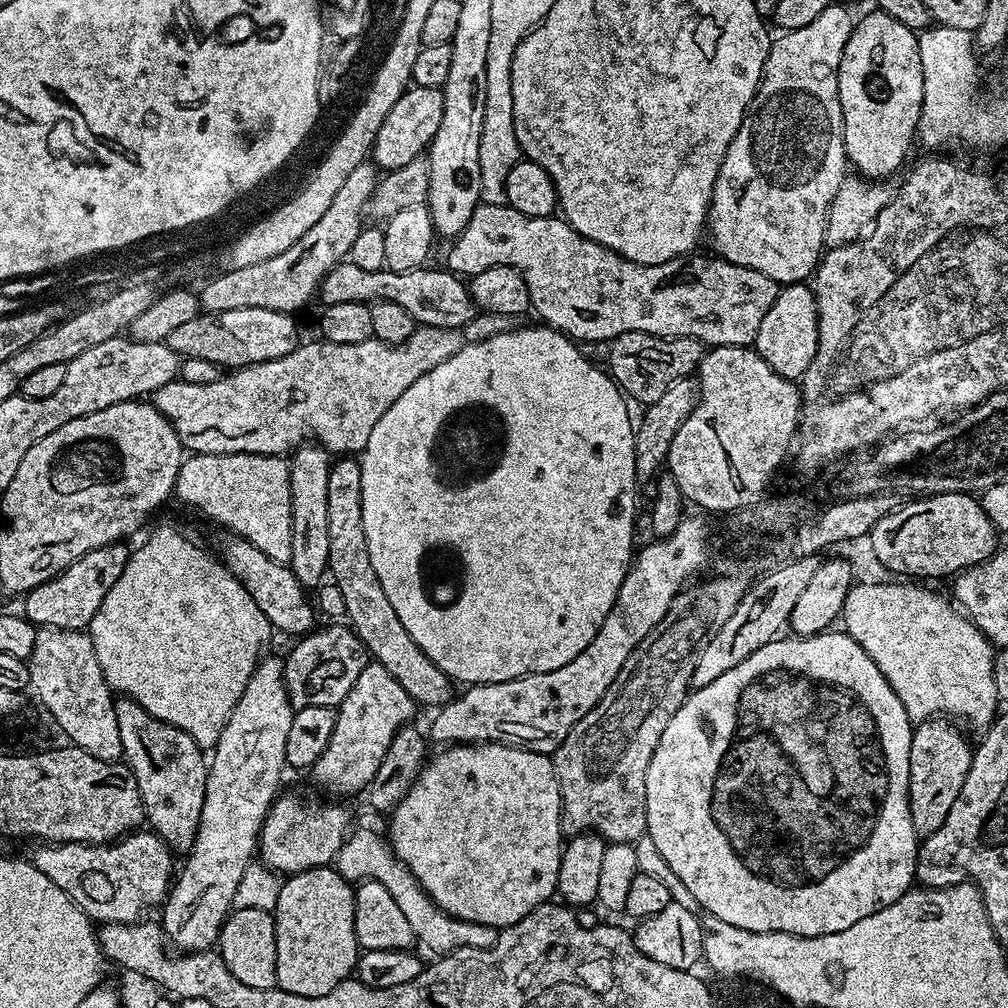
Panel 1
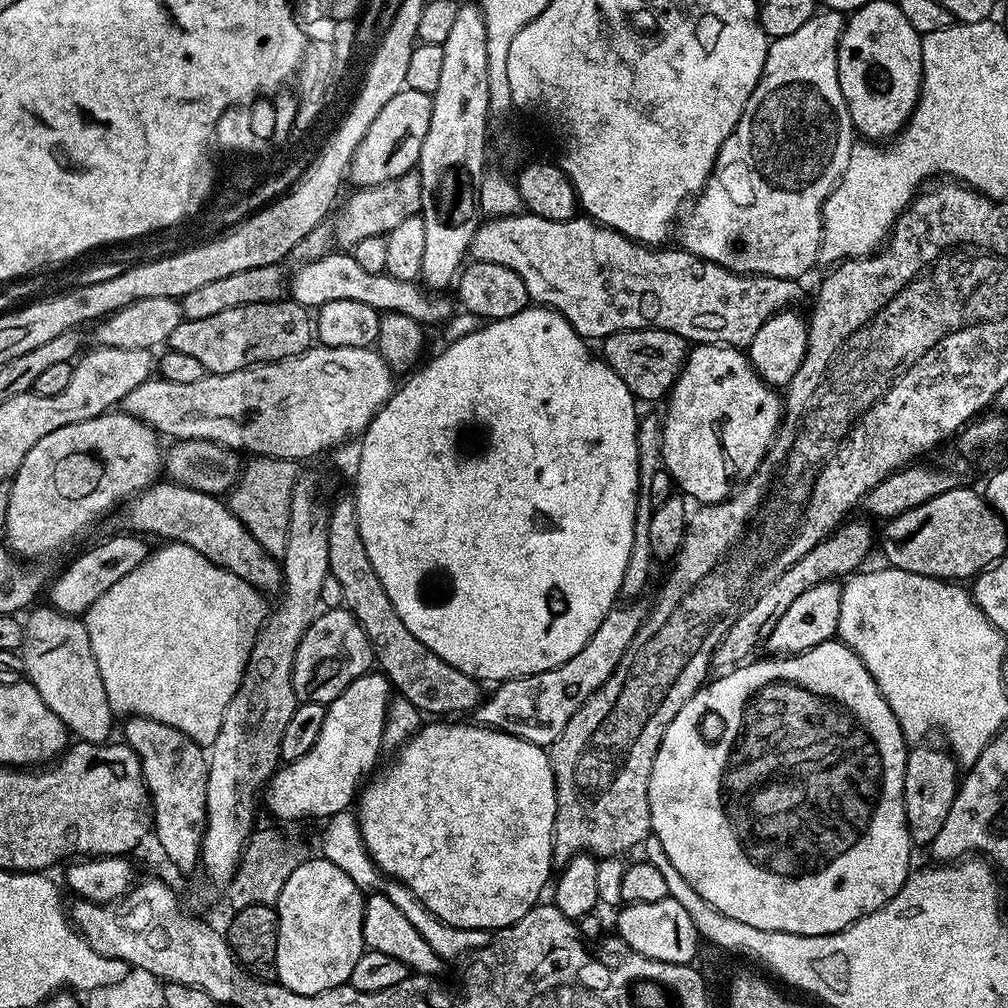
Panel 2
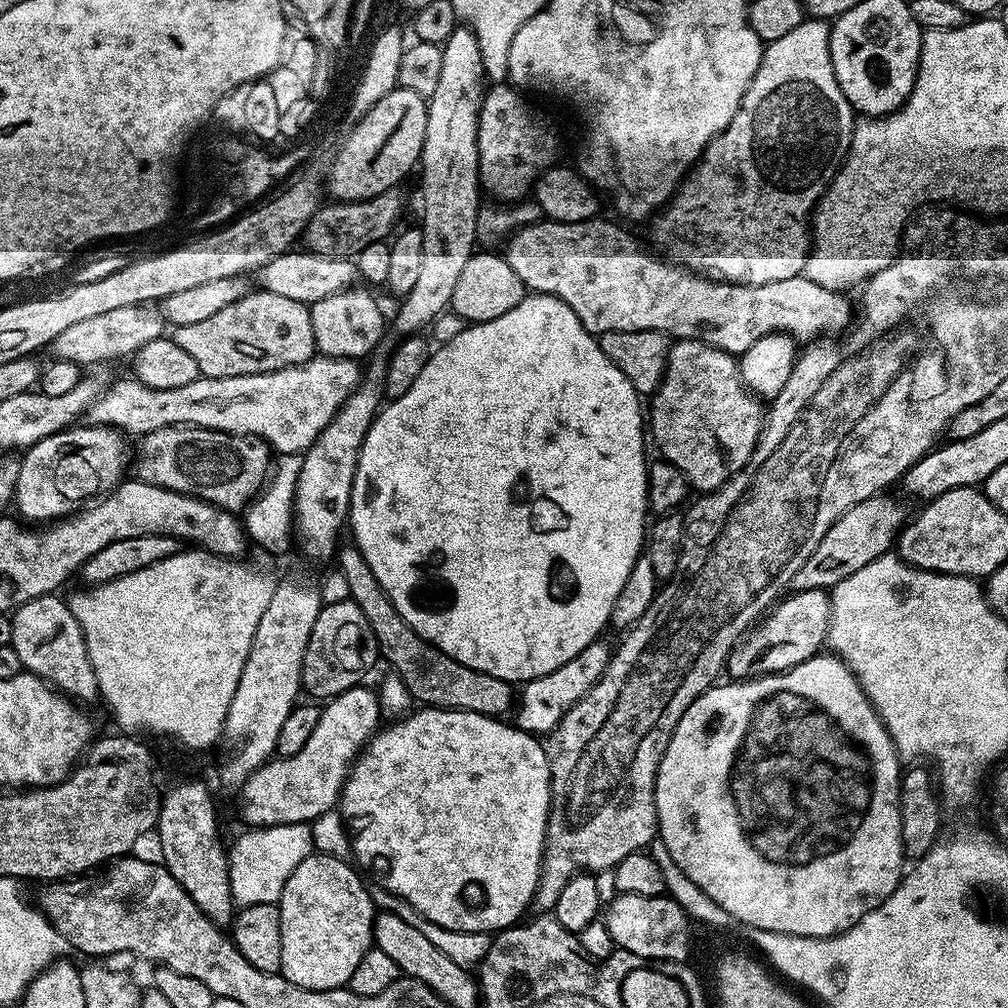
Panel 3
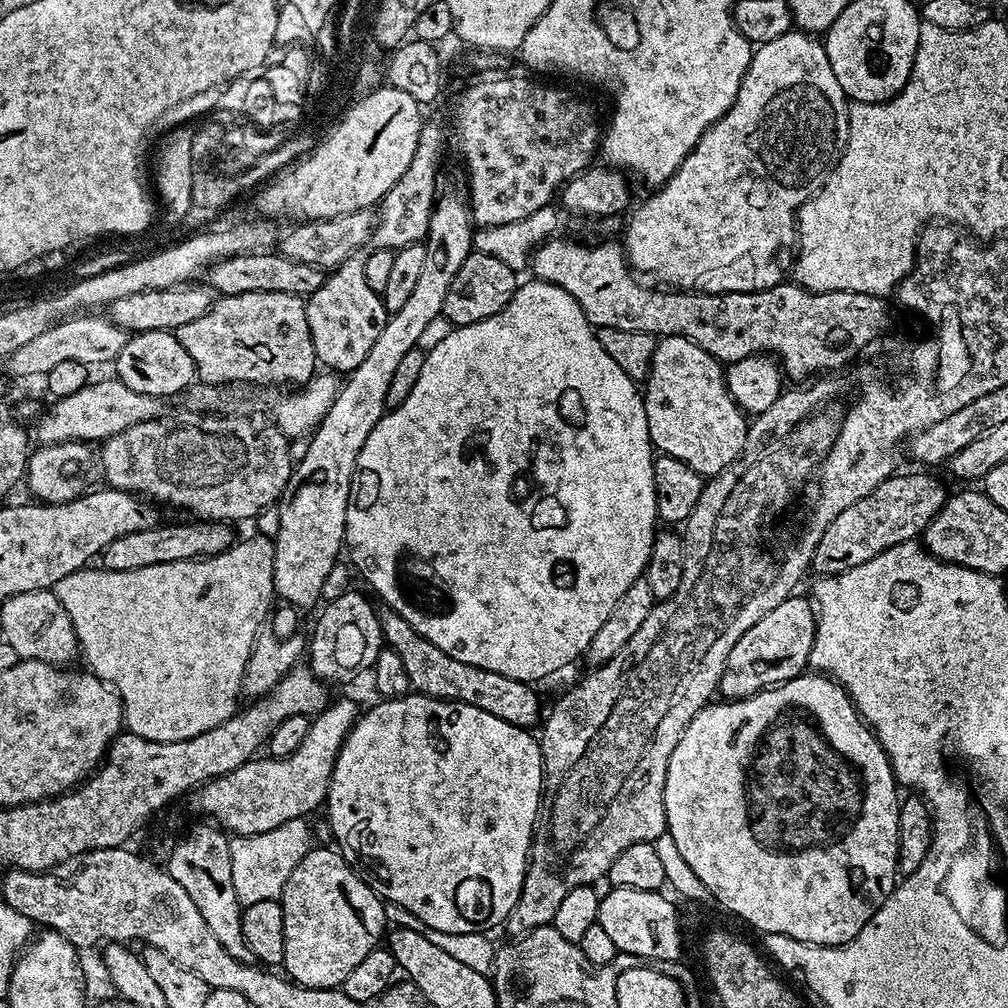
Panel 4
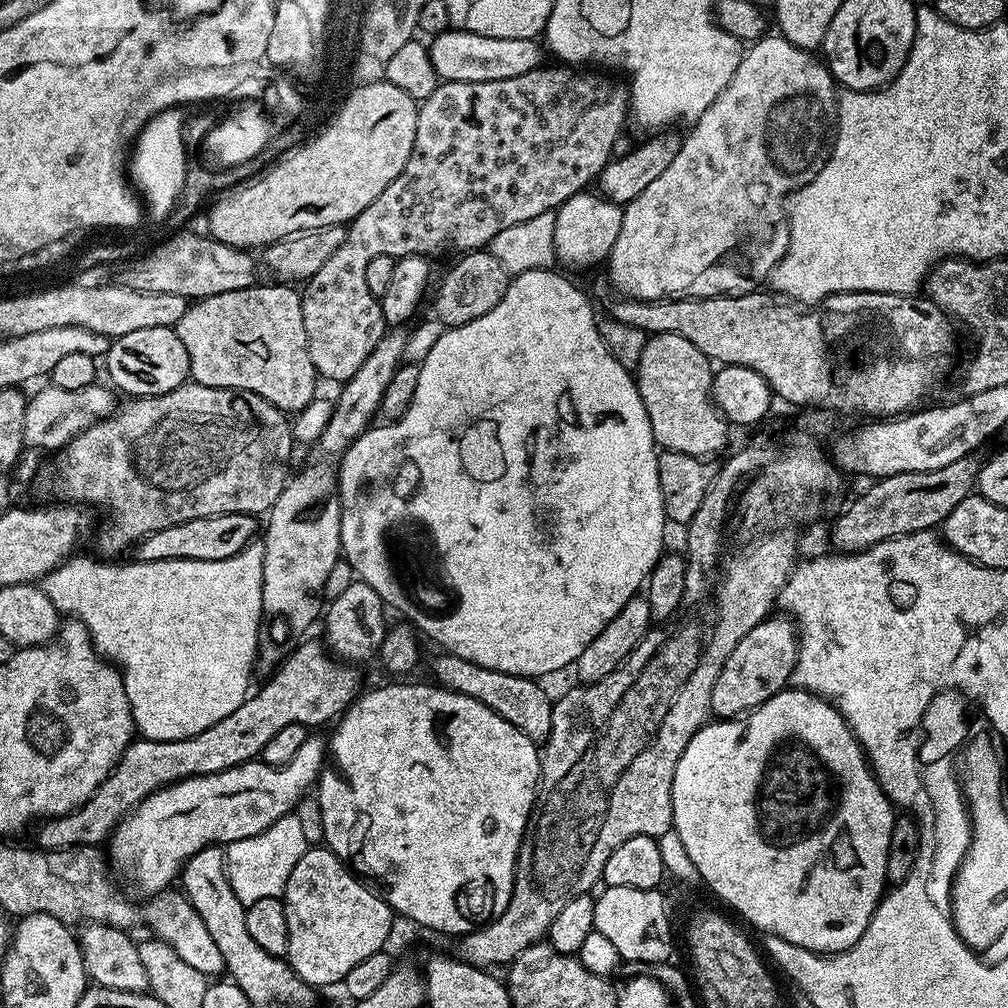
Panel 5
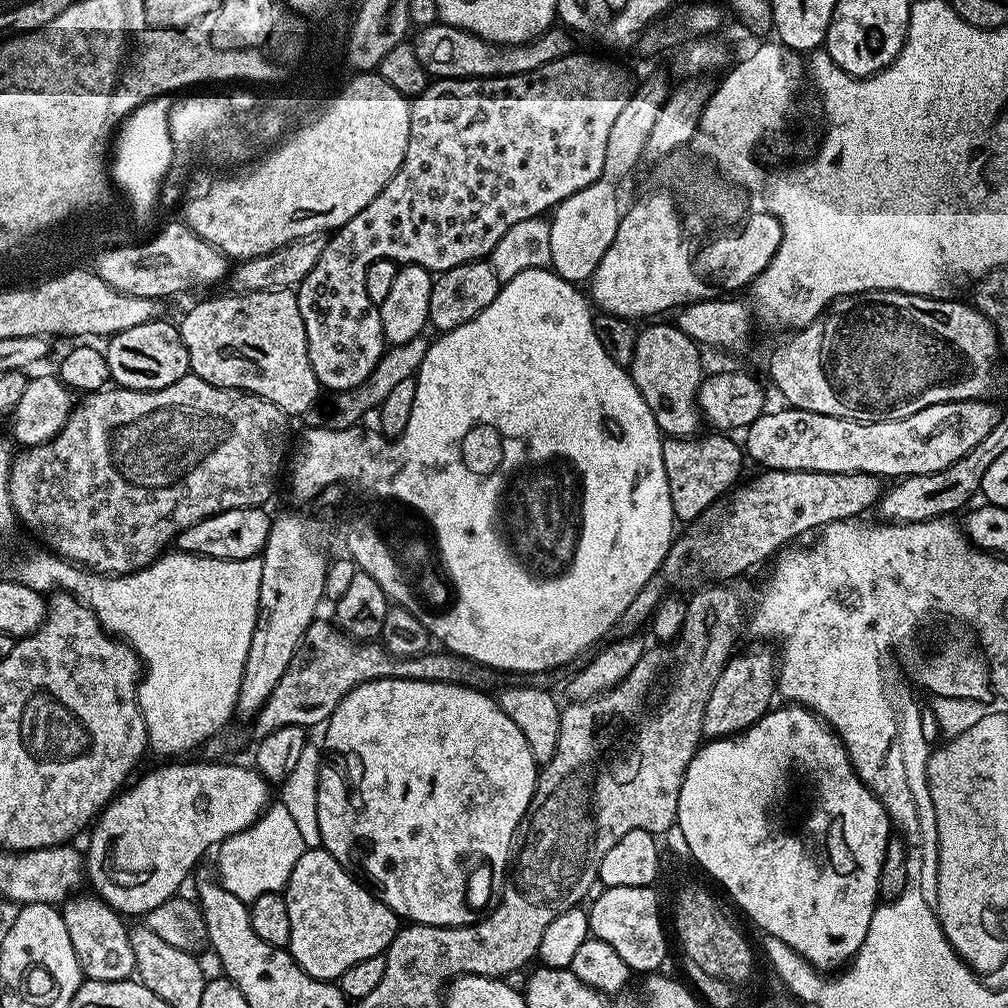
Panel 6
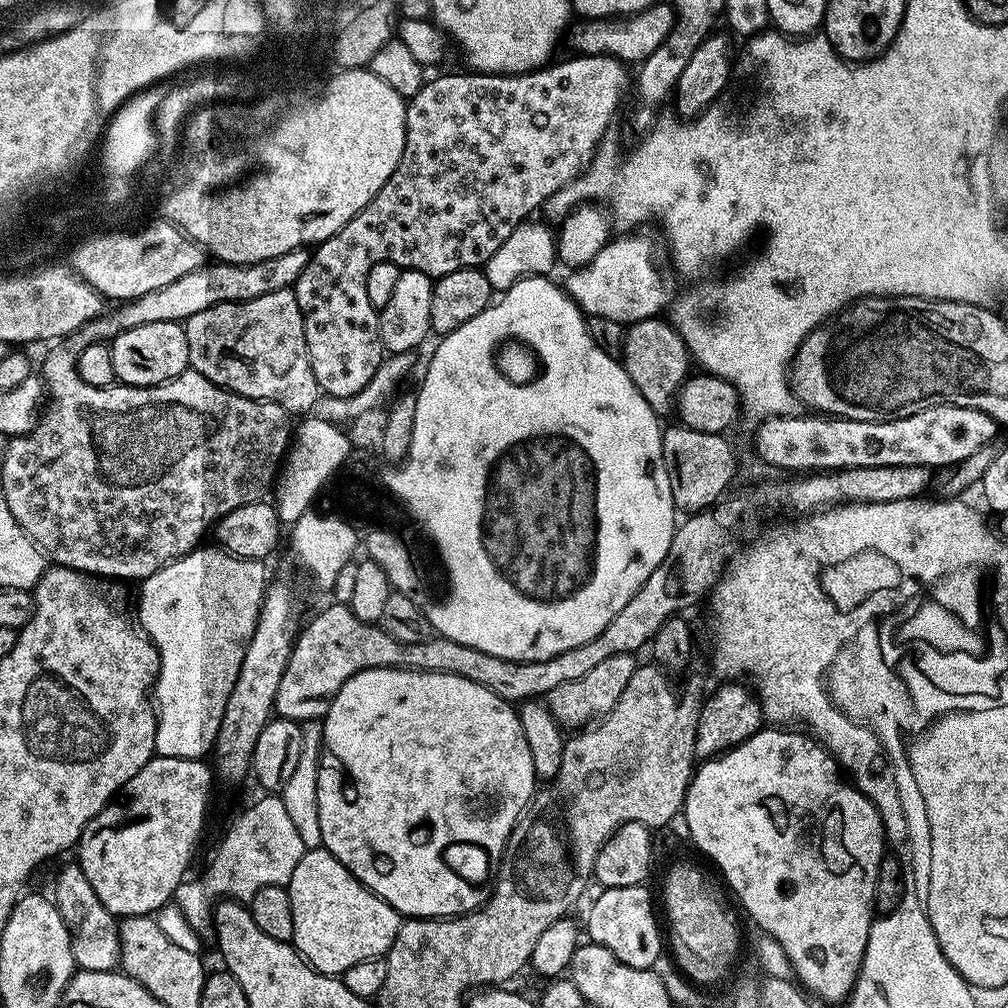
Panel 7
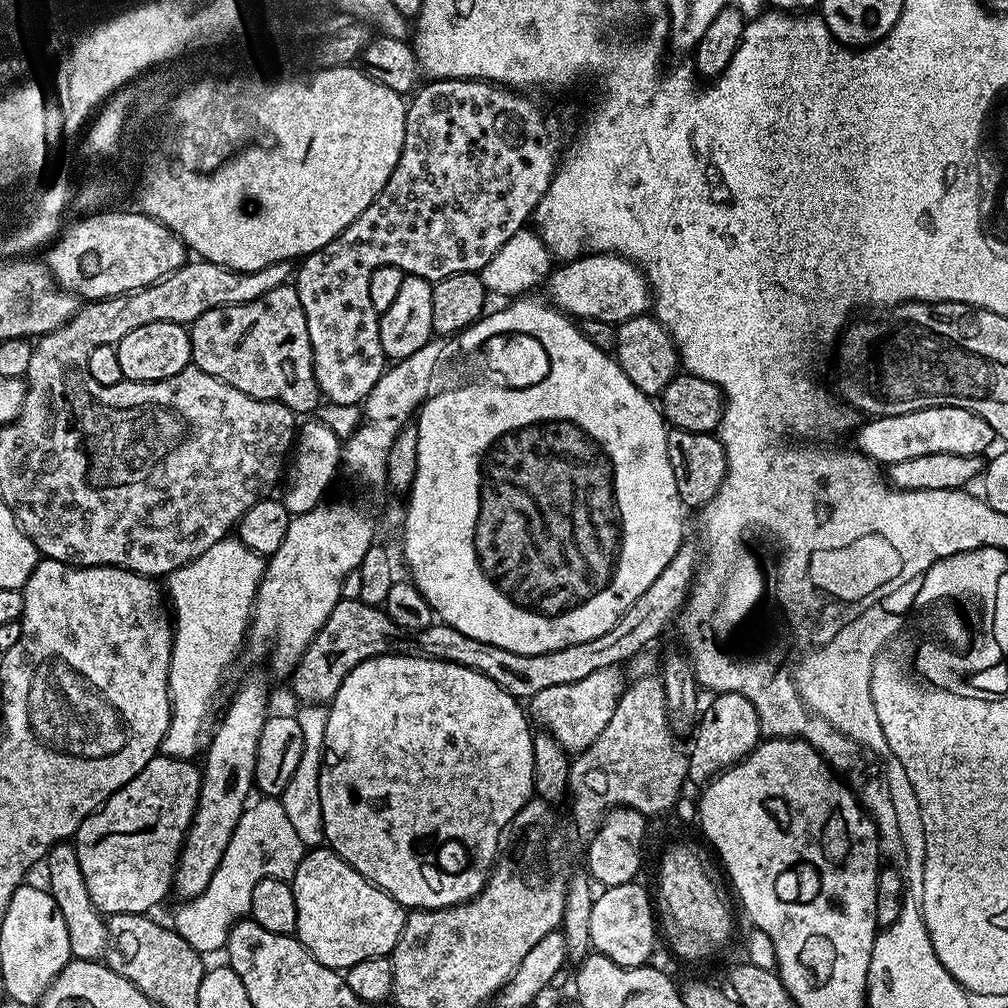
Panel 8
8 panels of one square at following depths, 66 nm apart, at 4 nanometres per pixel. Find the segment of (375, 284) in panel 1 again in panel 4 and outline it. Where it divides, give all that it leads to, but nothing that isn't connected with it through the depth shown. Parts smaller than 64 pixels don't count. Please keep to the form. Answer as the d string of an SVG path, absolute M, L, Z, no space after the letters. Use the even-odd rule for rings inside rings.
M279 251L251 252L238 254L225 260L217 260L207 269L206 284L213 293L220 296L234 294L250 294L251 292L269 292L270 294L295 294L307 298L311 292L322 286L325 273L315 264L294 262L290 258L281 256Z

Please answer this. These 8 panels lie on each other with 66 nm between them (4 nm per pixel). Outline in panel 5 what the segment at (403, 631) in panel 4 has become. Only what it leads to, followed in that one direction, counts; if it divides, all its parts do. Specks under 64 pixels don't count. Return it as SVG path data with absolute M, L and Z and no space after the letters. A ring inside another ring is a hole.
M439 654L432 660L432 676L439 687L448 688L452 692L458 694L466 694L466 698L474 698L478 702L482 702L486 706L490 706L490 710L494 710L494 714L498 714L502 718L506 718L506 722L510 722L510 726L514 726L518 730L522 730L522 734L526 734L526 738L530 738L533 744L540 746L548 739L552 723L554 722L554 714L552 713L553 697L548 697L548 692L543 688L539 679L531 676L515 676L514 674L506 674L498 670L490 670L486 666L478 666L474 662L470 662L466 658L458 658L451 654Z

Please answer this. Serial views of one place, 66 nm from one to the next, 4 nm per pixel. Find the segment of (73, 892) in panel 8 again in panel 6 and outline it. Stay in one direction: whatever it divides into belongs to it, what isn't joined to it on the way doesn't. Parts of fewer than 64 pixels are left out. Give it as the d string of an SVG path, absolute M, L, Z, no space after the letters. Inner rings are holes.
M73 894L64 901L62 911L66 930L70 933L70 946L74 946L74 954L80 963L80 971L87 979L101 980L102 982L114 982L115 980L127 980L135 973L134 948L130 946L128 937L129 925L124 925L121 913L114 911L109 904L104 903L95 895L80 896Z

